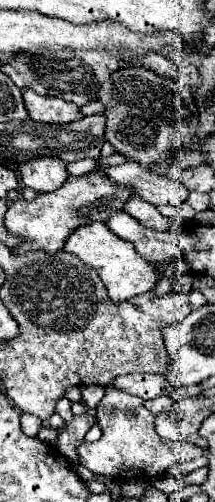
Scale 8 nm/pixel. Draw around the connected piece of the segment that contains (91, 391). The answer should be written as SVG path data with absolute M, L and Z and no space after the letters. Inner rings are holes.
M85 386L85 388L81 388L81 392L83 392L85 404L87 404L89 408L97 408L99 400L101 400L103 394L105 394L105 388L101 388L101 386Z

